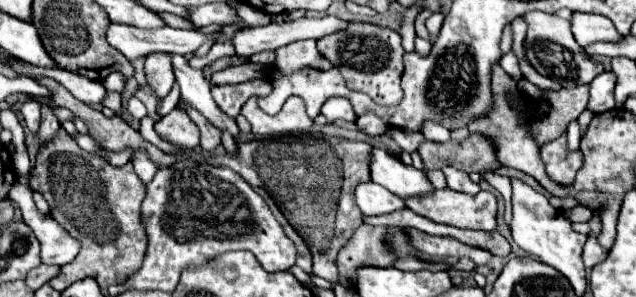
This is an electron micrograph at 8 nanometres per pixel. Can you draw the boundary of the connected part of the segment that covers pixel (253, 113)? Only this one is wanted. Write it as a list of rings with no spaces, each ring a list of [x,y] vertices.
[[[251,96],[241,114],[249,120],[255,136],[283,136],[283,134],[301,134],[309,132],[313,125],[305,109],[304,101],[297,96],[291,96],[285,102],[278,115],[265,114],[259,104],[259,96]]]

